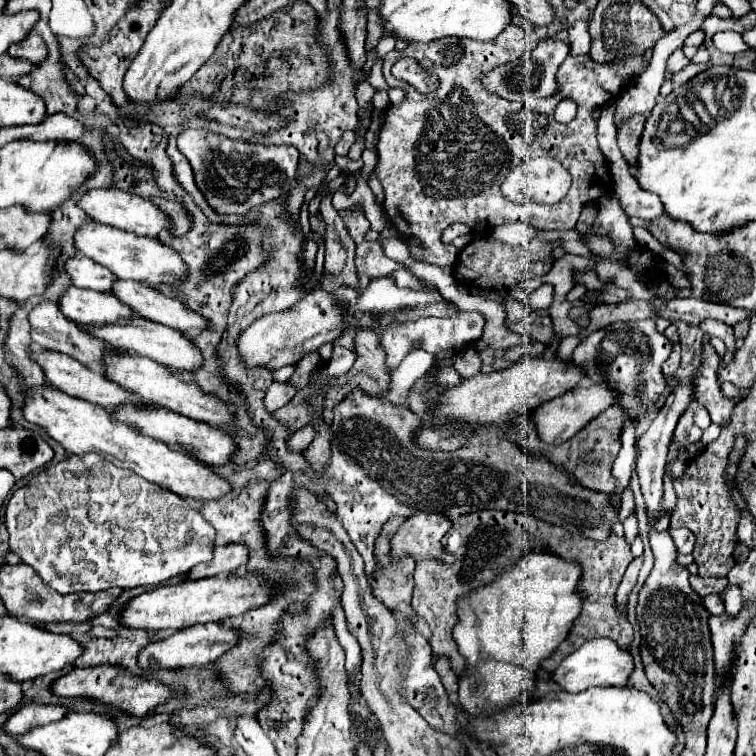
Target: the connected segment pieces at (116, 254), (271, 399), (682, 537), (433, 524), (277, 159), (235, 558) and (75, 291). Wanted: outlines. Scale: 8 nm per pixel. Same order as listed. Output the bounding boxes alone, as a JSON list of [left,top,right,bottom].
[[74,222,188,288],[264,382,296,412],[670,528,694,554],[392,512,454,562],[178,130,298,214],[188,544,250,580],[60,286,136,324]]

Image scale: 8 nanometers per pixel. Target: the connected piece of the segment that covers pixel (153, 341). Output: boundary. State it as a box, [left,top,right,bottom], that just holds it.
[84,318,204,374]

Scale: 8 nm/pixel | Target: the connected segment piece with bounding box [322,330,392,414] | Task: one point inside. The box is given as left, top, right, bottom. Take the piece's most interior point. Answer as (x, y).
(370, 374)

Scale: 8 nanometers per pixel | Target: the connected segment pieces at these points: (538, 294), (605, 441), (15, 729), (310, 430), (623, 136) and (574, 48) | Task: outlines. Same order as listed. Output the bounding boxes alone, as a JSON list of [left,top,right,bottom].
[[510,284,554,315],[528,404,624,492],[4,704,70,734],[288,424,315,452],[618,116,646,172],[568,20,590,56]]

